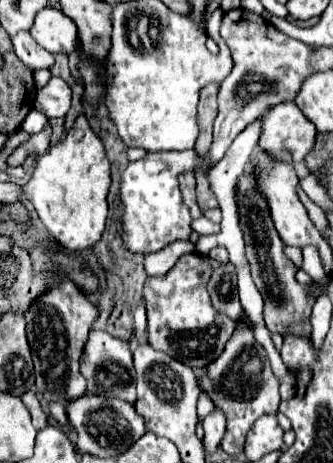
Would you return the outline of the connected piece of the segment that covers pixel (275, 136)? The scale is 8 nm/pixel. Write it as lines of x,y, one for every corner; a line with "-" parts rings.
280,102
264,114
258,146
278,160
298,164
314,148
316,126
294,102

